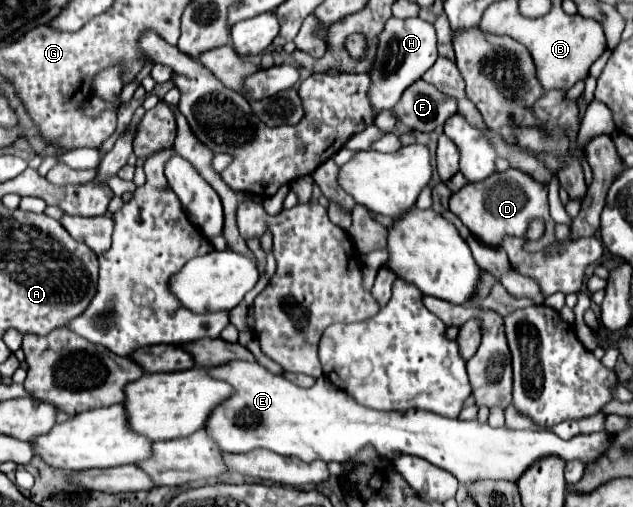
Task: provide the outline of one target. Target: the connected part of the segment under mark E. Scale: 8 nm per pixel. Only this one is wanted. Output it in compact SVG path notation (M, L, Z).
M227 362L209 368L207 374L229 382L235 390L211 410L205 424L205 432L223 452L237 454L267 448L303 462L345 462L363 446L371 444L383 458L391 460L395 452L413 454L451 472L459 482L471 484L477 480L517 482L527 468L547 456L559 456L565 462L581 460L583 464L591 464L605 454L613 442L613 436L607 432L577 434L563 440L551 430L491 428L477 420L463 422L425 410L407 410L405 414L381 412L357 404L351 396L343 394L343 390L331 386L327 378L319 378L311 388L299 388L285 376L271 374L259 362Z

